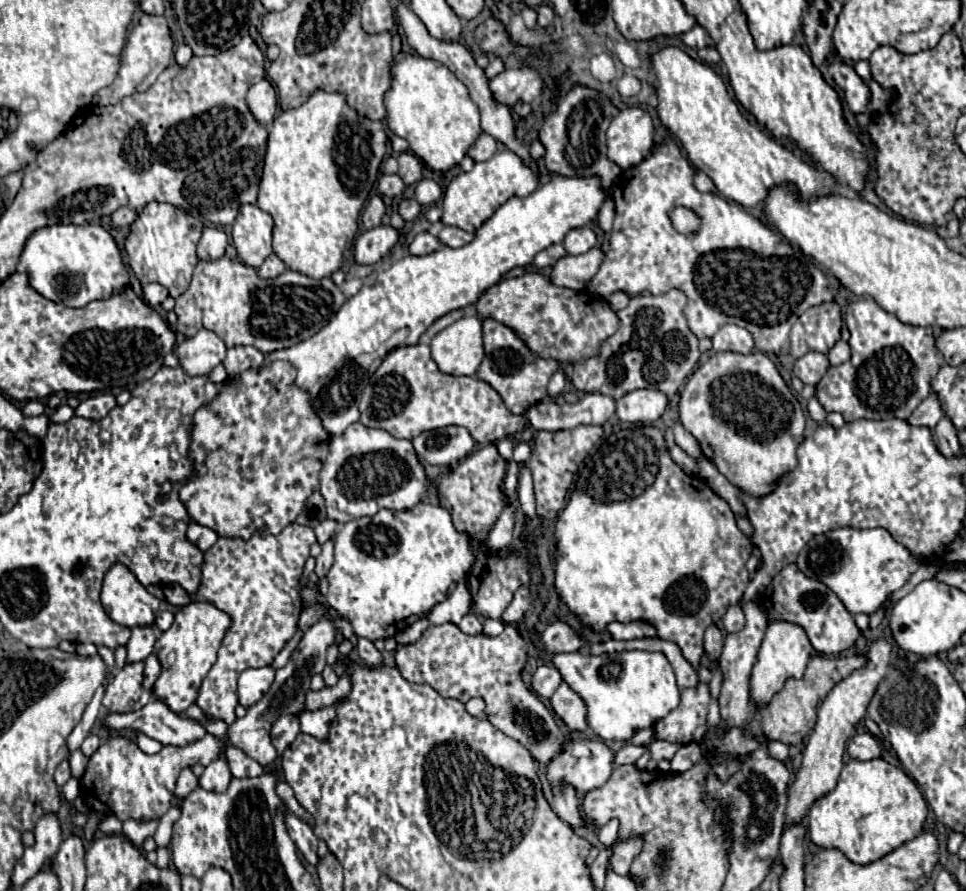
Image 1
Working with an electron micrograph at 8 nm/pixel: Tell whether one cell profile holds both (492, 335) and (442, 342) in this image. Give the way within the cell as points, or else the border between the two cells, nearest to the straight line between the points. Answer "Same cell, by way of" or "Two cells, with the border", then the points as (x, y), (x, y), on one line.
Two cells, with the border (477, 376), (477, 373), (479, 372), (479, 367), (481, 366), (481, 363), (483, 362), (485, 356), (482, 320)

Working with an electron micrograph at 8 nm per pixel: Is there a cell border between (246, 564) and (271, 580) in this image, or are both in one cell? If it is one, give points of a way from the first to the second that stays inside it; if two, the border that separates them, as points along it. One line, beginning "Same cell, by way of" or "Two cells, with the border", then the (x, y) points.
Same cell, by way of (256, 575)

